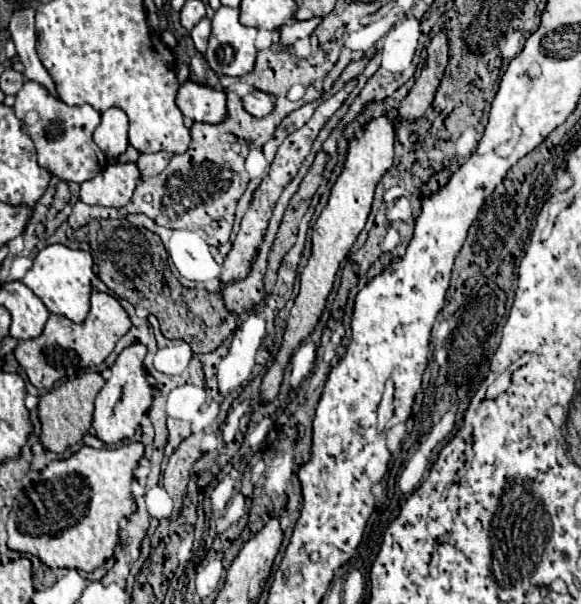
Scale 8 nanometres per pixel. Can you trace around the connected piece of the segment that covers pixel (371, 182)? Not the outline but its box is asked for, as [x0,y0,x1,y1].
[260,117,394,403]

